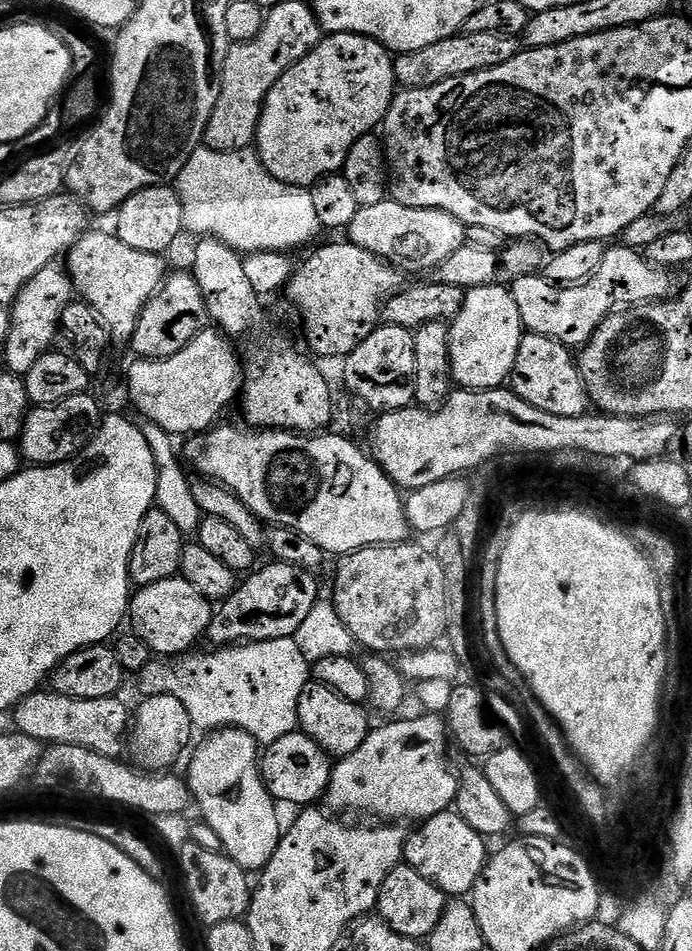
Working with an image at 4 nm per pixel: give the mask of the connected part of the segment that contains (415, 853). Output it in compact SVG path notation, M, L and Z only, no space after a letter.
M455 810L434 814L417 828L420 829L416 833L413 831L408 837L404 847L403 863L410 865L414 870L418 870L418 874L422 874L422 878L426 878L434 886L438 886L444 891L445 897L467 897L473 886L478 882L485 864L488 863L490 848L484 845L487 844L485 837L480 836L478 830L474 830L474 826L467 824Z

